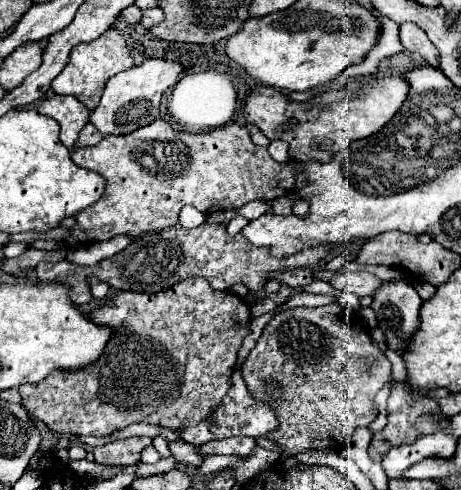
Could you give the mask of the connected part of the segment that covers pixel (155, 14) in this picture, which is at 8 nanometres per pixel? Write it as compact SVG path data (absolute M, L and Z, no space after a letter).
M148 8L148 10L144 10L144 12L142 12L140 24L142 24L144 28L150 28L150 26L154 26L154 24L162 22L162 16L164 16L164 12L162 12L160 8Z

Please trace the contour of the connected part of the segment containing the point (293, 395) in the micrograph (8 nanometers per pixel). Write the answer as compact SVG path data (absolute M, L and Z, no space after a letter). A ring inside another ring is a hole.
M328 304L328 306L320 306L320 308L300 306L300 308L282 310L282 312L278 312L278 314L272 316L272 320L266 324L262 336L258 338L258 344L254 346L254 350L250 352L250 356L248 356L246 362L242 364L242 378L244 378L246 386L248 386L250 396L252 396L256 402L266 402L266 404L272 408L274 416L278 418L278 428L272 430L272 432L268 432L268 434L264 434L264 438L276 442L286 456L296 456L296 454L306 452L306 450L336 448L338 444L342 444L342 448L348 448L348 446L352 444L350 440L352 440L352 436L354 436L354 430L356 430L358 426L368 426L370 422L376 420L378 412L374 412L374 396L376 396L376 392L378 392L384 384L388 384L388 382L392 380L392 364L390 364L390 360L382 354L382 350L372 344L372 340L370 340L370 336L368 336L368 330L358 322L358 318L352 316L350 312L346 312L344 308L340 308L338 304ZM270 382L274 382L274 384L278 384L278 388L282 388L282 398L270 398L270 396L268 396L268 392L266 392L268 386L266 386L266 384L270 384Z

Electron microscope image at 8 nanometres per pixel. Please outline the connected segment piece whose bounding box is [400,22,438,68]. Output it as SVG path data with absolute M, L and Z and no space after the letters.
M402 24L400 26L400 40L402 46L410 52L416 52L424 58L424 62L432 68L438 68L438 50L436 46L428 40L426 32L422 32L416 24Z

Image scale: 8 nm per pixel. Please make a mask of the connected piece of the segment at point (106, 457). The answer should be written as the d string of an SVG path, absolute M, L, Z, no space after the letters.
M134 436L118 442L108 442L104 446L98 446L92 450L96 464L122 464L132 466L140 462L140 452L144 446L152 444L152 438L148 436Z

